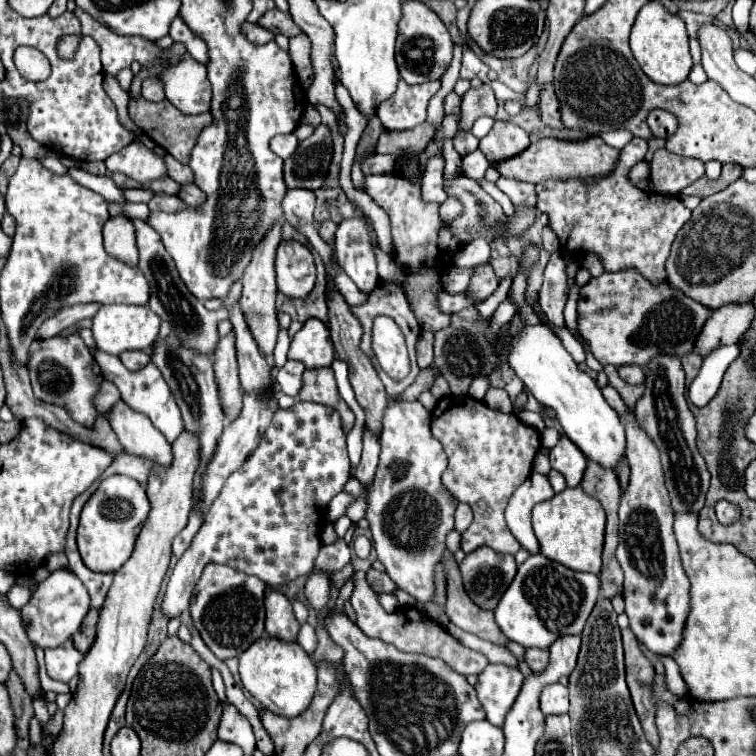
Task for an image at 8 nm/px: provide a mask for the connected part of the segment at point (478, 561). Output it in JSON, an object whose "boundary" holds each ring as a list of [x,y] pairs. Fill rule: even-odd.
{"boundary":[[[481,547],[465,555],[459,569],[469,599],[477,607],[493,611],[513,581],[517,565],[511,555],[501,555],[489,547]]]}

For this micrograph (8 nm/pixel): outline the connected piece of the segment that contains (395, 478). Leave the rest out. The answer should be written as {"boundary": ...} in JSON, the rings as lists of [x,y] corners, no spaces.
{"boundary":[[[391,403],[385,411],[383,433],[381,433],[381,461],[377,467],[375,483],[369,489],[369,509],[367,521],[371,523],[373,547],[379,561],[385,565],[385,573],[397,583],[399,589],[413,595],[419,603],[431,601],[433,587],[433,567],[439,563],[445,551],[445,535],[453,529],[453,511],[457,501],[445,491],[441,483],[441,473],[447,467],[447,455],[437,439],[433,439],[429,429],[431,413],[417,403]]]}

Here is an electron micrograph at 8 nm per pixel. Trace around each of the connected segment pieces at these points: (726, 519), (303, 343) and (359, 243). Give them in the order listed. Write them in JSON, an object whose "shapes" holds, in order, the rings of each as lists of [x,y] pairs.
{"shapes":[[[[725,501],[717,503],[717,519],[719,519],[723,525],[731,525],[731,523],[735,523],[735,521],[739,519],[739,515],[741,515],[741,511],[739,511],[737,505],[733,505],[733,503],[725,503]]],[[[309,319],[303,329],[295,333],[287,359],[301,361],[307,369],[329,367],[335,359],[329,329],[321,321]]],[[[345,219],[335,235],[335,257],[359,291],[369,295],[377,285],[377,261],[365,219]]]]}

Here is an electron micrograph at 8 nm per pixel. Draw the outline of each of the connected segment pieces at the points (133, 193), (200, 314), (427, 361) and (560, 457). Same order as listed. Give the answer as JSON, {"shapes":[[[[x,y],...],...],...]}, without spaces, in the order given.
{"shapes":[[[[148,188],[125,189],[124,195],[127,201],[135,203],[148,203],[154,195],[154,192]]],[[[131,219],[135,225],[135,237],[137,237],[137,249],[139,249],[139,269],[145,275],[147,283],[149,283],[149,309],[153,313],[159,315],[161,321],[167,321],[173,325],[173,333],[179,337],[183,347],[189,347],[205,357],[211,357],[217,349],[219,343],[219,331],[217,325],[227,319],[225,309],[219,311],[207,311],[203,307],[203,303],[193,297],[187,287],[181,283],[181,277],[177,275],[175,263],[169,257],[169,253],[165,251],[161,237],[157,235],[157,231],[153,231],[153,227],[149,227],[145,221],[141,219]]],[[[423,330],[416,346],[417,363],[420,370],[427,368],[433,363],[434,334],[430,331]]],[[[561,439],[551,449],[551,465],[567,479],[567,487],[577,487],[583,479],[587,459],[581,455],[577,445],[573,445],[571,439]]]]}

